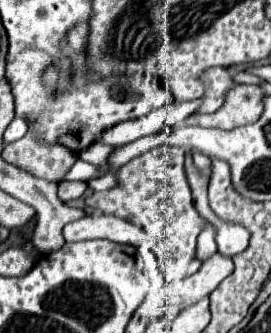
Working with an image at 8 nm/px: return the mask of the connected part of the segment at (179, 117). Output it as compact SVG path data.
M188 101L188 103L170 103L164 107L164 111L168 111L168 119L164 119L166 127L174 127L178 123L182 123L184 119L188 119L192 113L196 113L200 101Z

